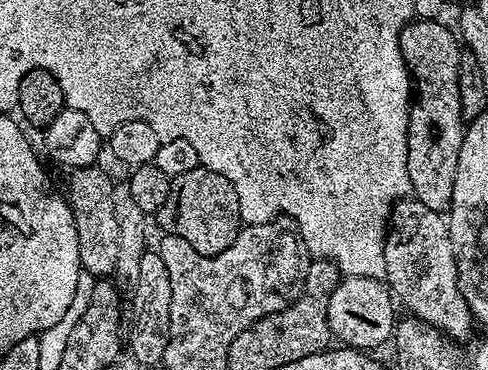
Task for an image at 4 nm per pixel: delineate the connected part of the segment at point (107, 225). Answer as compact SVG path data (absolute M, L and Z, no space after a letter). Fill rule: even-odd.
M100 165L78 167L71 172L68 179L66 198L74 213L78 229L78 257L83 270L93 277L115 276L115 265L118 260L119 233L117 218L114 217L115 197L114 184Z

